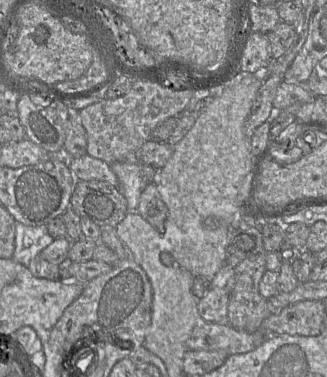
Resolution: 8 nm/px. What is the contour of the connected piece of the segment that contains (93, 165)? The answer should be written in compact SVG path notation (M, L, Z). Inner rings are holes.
M88 154L76 158L66 155L66 160L77 181L104 181L118 188L118 178L105 161L93 158Z

